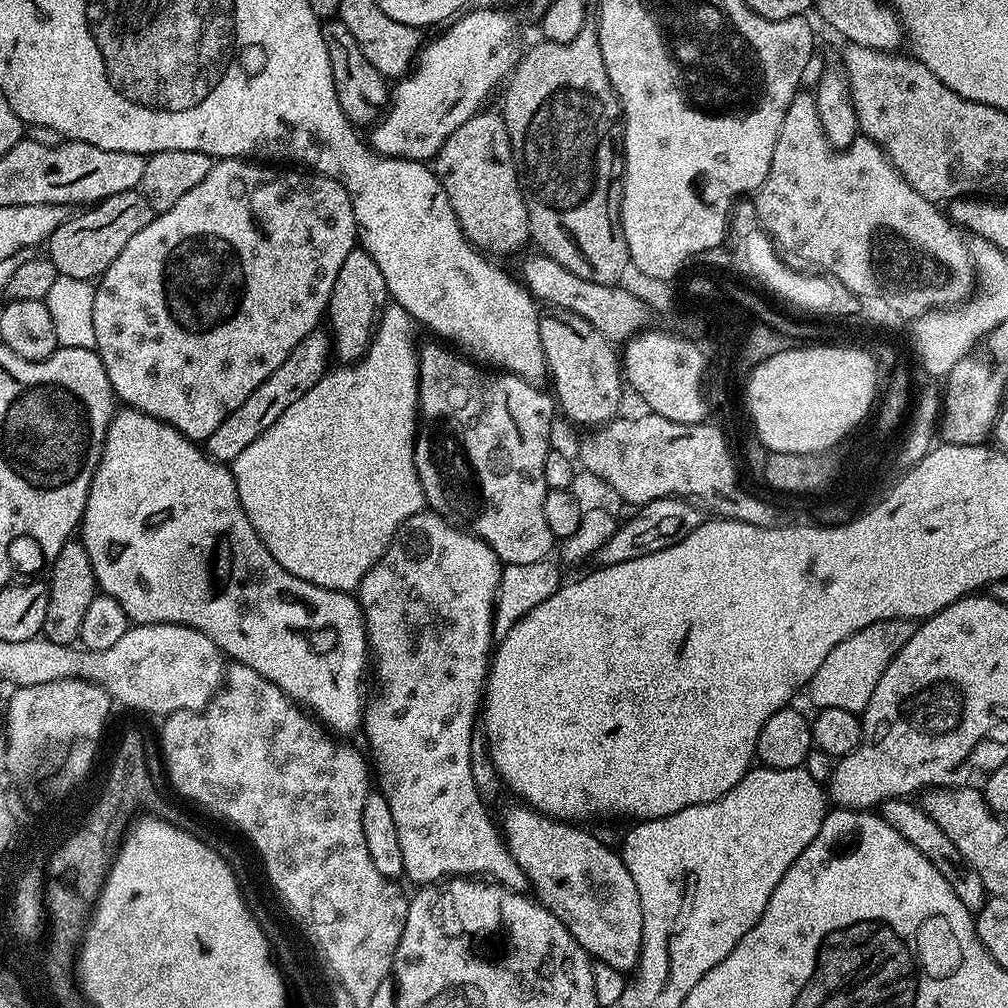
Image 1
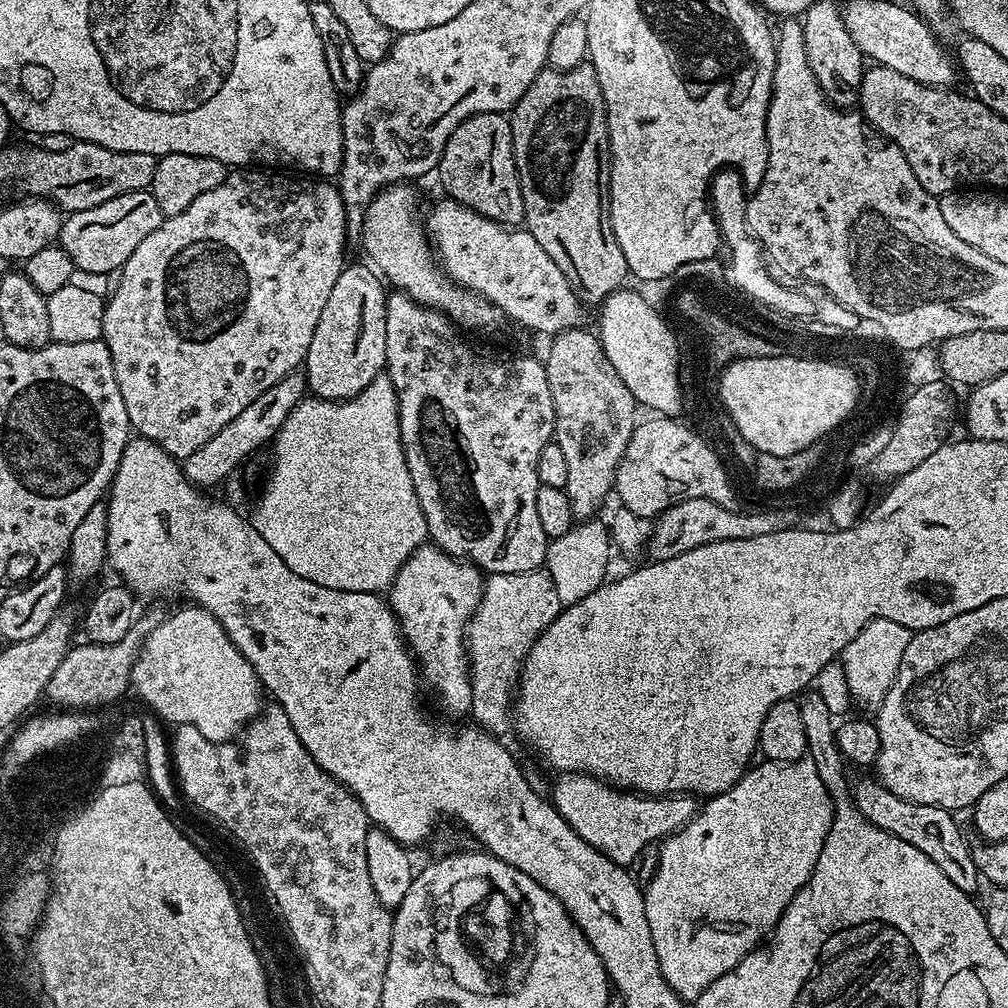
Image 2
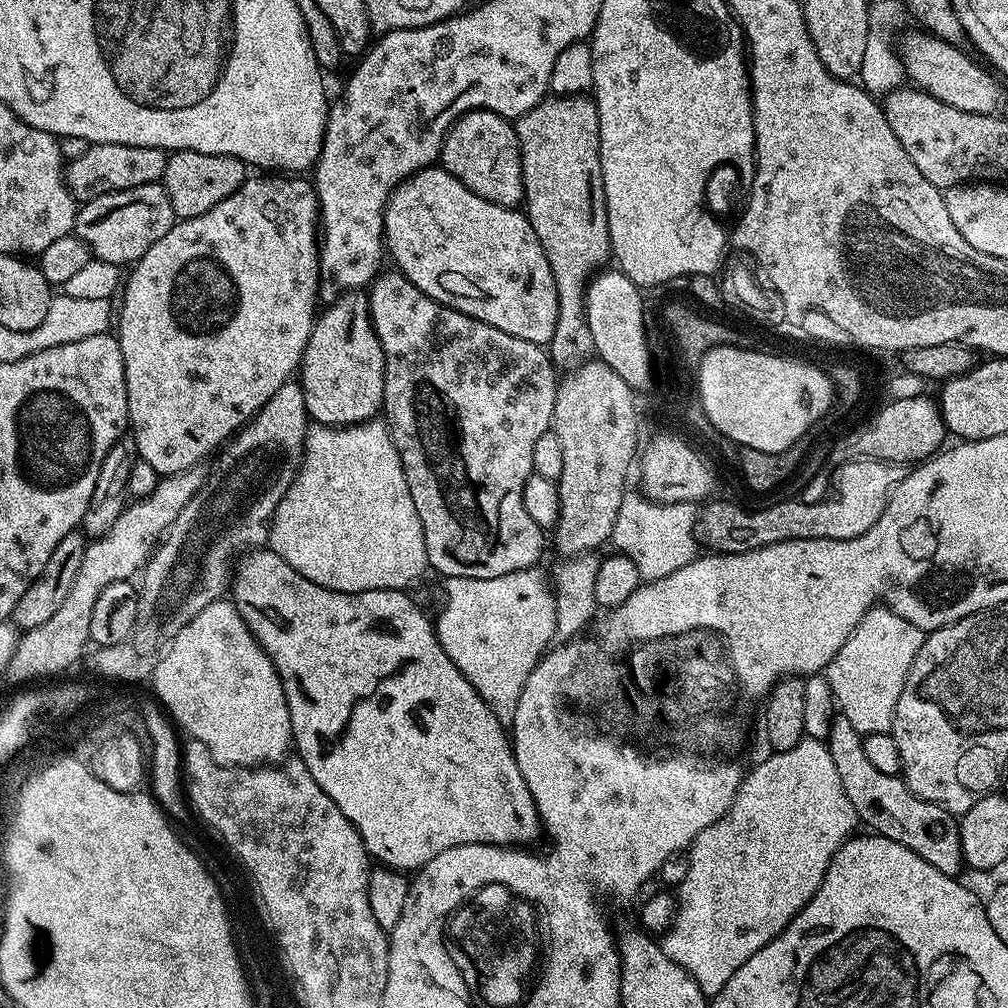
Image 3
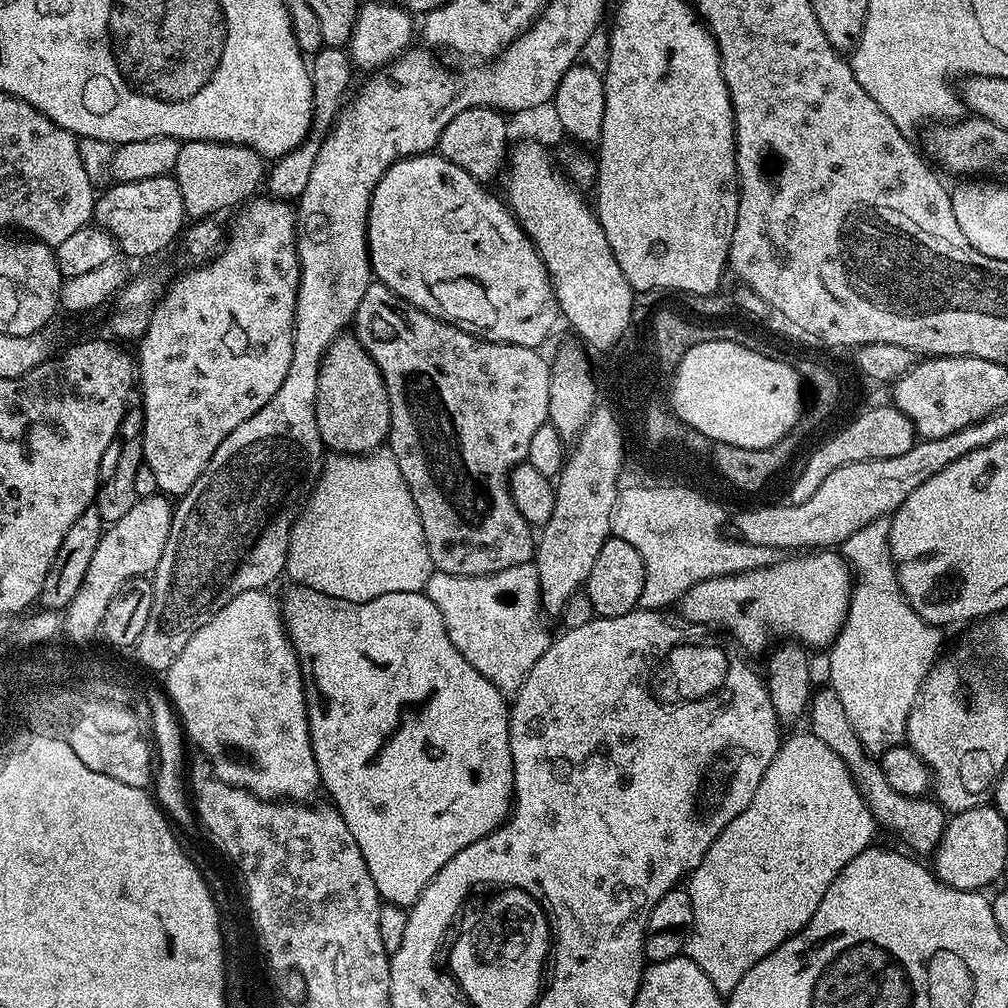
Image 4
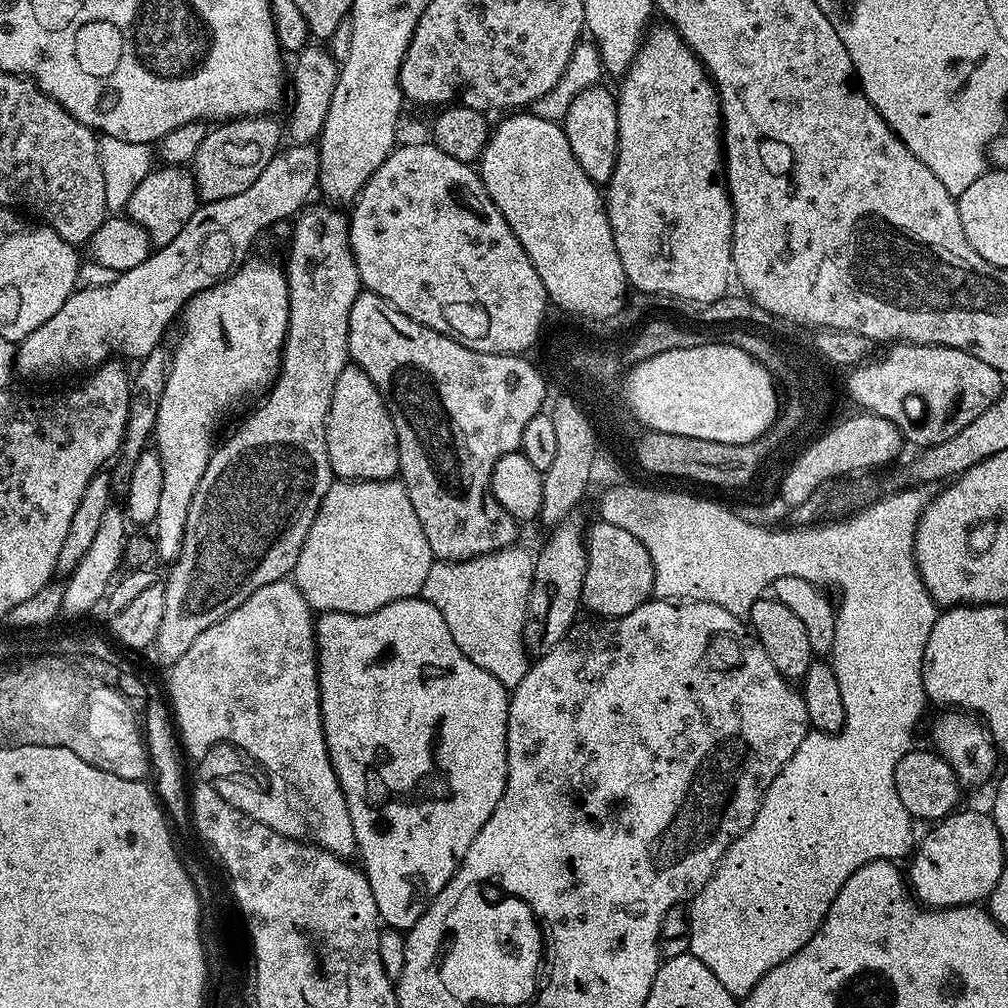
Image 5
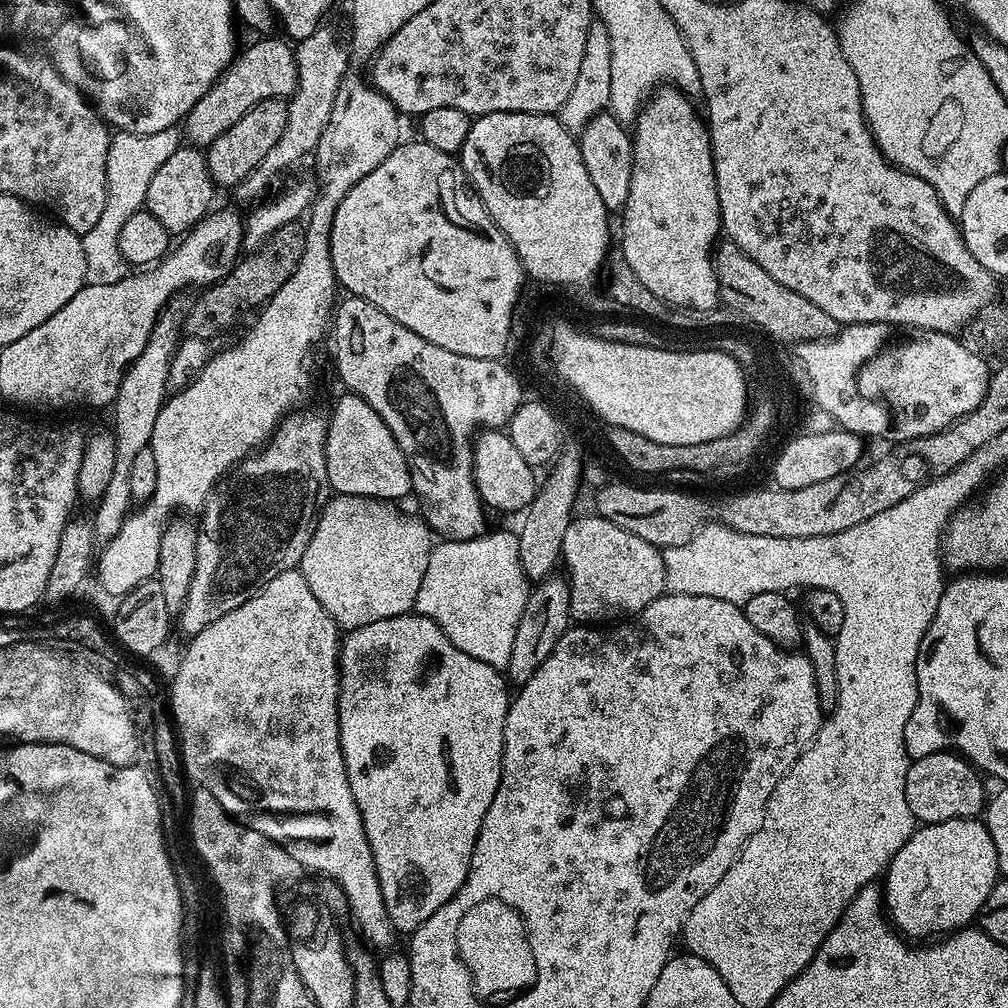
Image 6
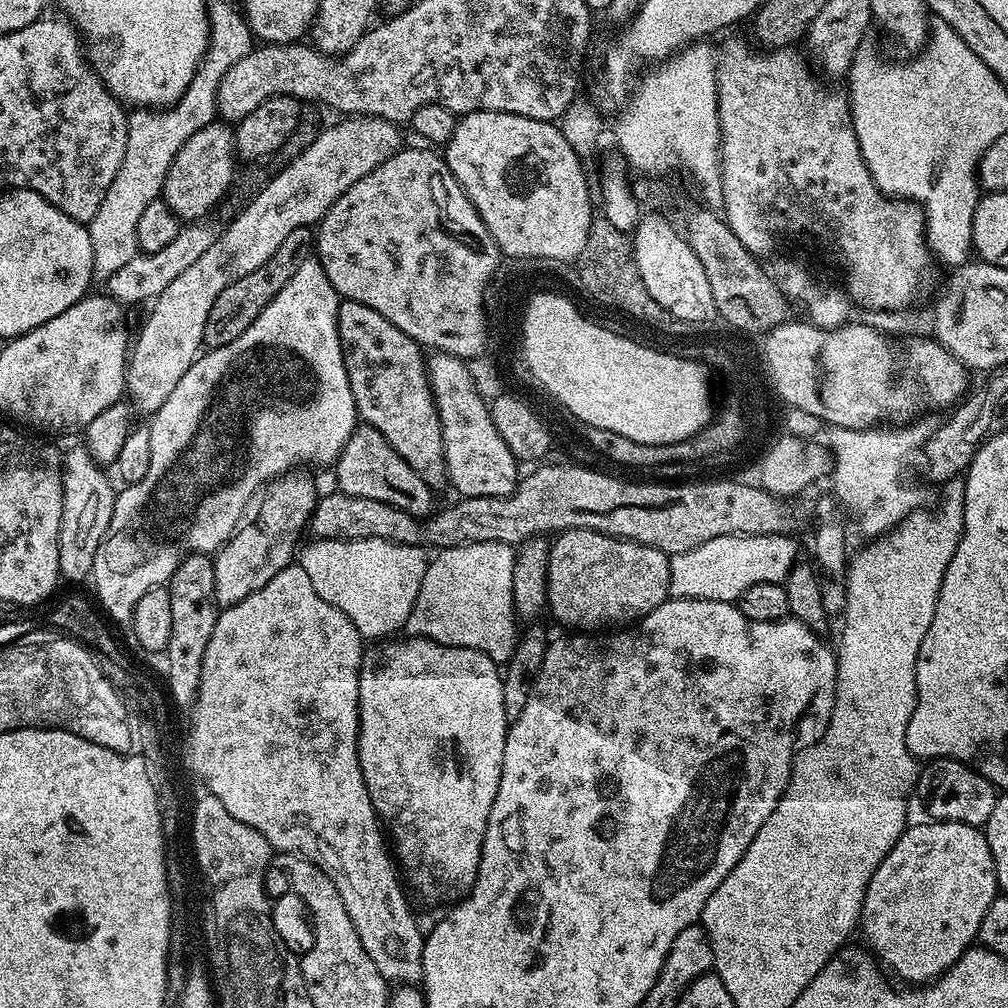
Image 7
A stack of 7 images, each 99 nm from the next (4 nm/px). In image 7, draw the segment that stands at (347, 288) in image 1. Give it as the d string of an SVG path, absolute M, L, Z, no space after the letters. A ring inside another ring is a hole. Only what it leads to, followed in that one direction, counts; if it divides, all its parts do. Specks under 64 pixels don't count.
M361 423L352 431L352 436L346 442L342 454L336 459L335 487L339 491L357 496L358 498L374 498L374 502L386 502L398 510L406 510L411 516L424 518L433 511L432 496L434 489L386 442L386 438L376 428L371 428L366 423Z

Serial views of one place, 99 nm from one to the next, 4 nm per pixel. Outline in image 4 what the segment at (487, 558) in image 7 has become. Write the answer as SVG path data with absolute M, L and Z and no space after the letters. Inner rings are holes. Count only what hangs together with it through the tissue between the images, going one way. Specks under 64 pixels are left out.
M535 563L510 566L508 570L498 570L485 576L459 576L433 571L428 579L426 595L434 606L438 606L442 622L446 622L446 634L450 634L450 642L454 642L458 654L462 654L462 658L466 658L466 662L470 662L470 666L482 674L482 678L490 678L502 695L515 697L522 690L522 682L526 682L526 674L534 670L534 662L546 654L550 643L550 635L540 621L542 609Z

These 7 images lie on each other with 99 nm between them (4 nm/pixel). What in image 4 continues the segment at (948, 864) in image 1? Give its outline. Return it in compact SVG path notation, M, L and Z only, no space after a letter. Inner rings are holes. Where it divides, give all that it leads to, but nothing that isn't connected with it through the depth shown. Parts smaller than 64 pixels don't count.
M830 686L817 687L813 691L812 698L808 702L807 724L807 731L814 738L818 738L818 742L830 746L830 750L834 750L834 754L838 754L838 758L842 758L842 762L846 762L846 770L850 770L852 780L862 794L866 806L874 814L877 825L883 831L885 828L886 831L893 832L905 844L905 846L903 845L905 849L913 848L913 850L908 849L913 853L935 853L937 846L940 845L940 839L944 836L946 823L944 809L932 798L898 794L898 790L894 790L894 786L890 786L890 782L886 782L879 763L873 757L872 760L868 757L871 756L869 749L865 748L858 738L858 734L846 714L846 709L838 699L838 694Z

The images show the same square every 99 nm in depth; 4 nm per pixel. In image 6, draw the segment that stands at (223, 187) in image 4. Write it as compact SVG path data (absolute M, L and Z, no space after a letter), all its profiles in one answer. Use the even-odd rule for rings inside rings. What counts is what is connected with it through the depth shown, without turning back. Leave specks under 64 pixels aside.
M285 97L266 98L266 102L258 102L254 110L249 110L241 120L234 122L234 126L230 126L230 130L226 130L226 134L208 145L206 155L213 185L220 187L221 184L227 190L232 190L247 178L262 162L262 158L273 149L274 142L282 137L287 124L287 110L288 100Z

